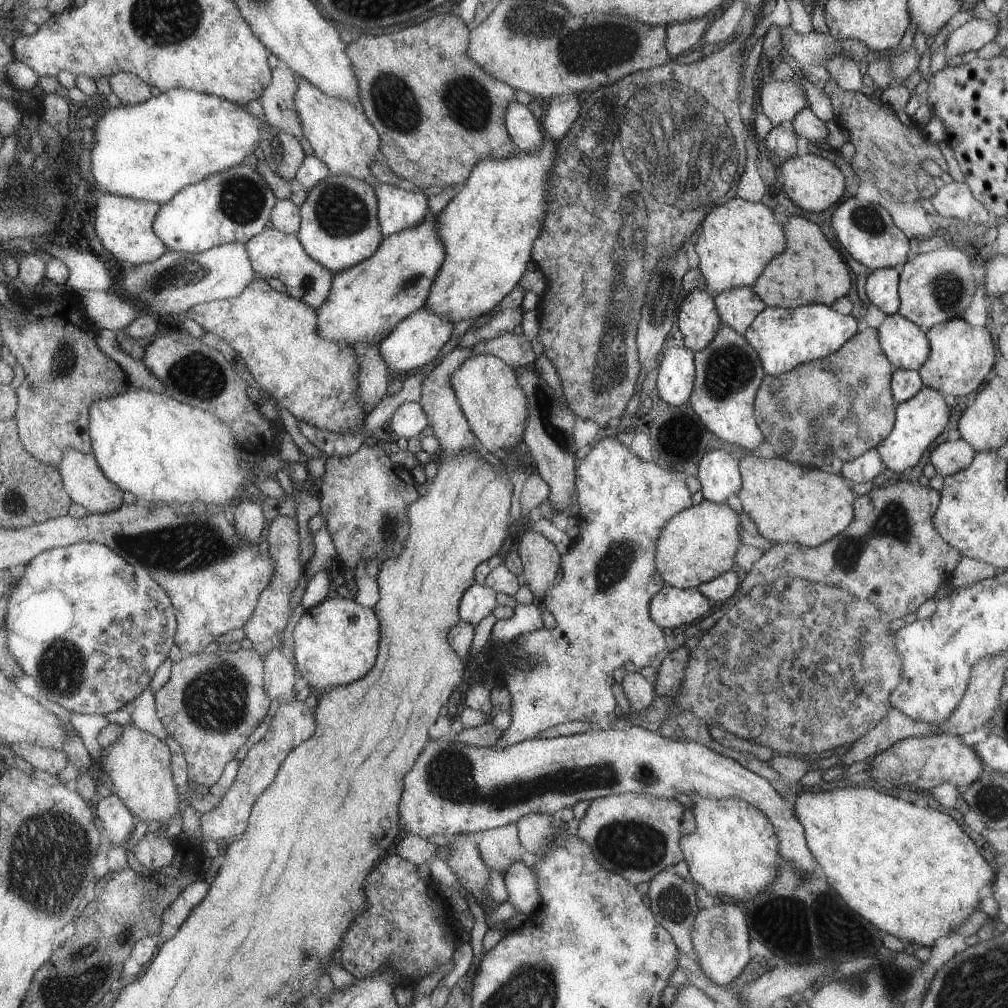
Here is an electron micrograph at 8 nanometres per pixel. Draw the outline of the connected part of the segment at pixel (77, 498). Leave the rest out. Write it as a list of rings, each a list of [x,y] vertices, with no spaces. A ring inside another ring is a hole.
[[[68,449],[59,471],[64,478],[65,488],[71,496],[72,502],[85,506],[91,513],[110,513],[123,506],[125,498],[123,489],[109,480],[94,454],[88,455],[75,449]]]

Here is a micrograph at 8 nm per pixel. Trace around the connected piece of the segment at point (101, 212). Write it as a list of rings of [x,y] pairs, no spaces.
[[[109,191],[104,192],[95,207],[97,218],[95,231],[99,240],[103,240],[103,247],[117,259],[129,262],[132,266],[158,259],[167,250],[166,245],[153,229],[158,208],[156,202],[132,199]]]

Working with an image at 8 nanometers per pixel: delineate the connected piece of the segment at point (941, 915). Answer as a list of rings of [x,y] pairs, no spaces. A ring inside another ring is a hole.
[[[851,786],[823,793],[802,792],[801,795],[792,798],[794,815],[798,817],[805,829],[807,848],[810,849],[811,856],[815,858],[817,864],[821,866],[827,884],[845,900],[845,904],[849,908],[853,908],[857,914],[861,914],[865,920],[868,920],[883,934],[894,936],[916,947],[927,946],[930,949],[939,938],[942,939],[953,933],[960,924],[963,924],[973,914],[973,910],[977,908],[975,904],[979,904],[979,896],[977,896],[979,888],[983,888],[987,882],[992,882],[991,866],[981,858],[981,854],[975,848],[975,844],[971,842],[971,838],[955,824],[953,818],[949,818],[947,814],[941,814],[933,808],[917,808],[917,806],[913,806],[912,800],[904,802],[899,798],[880,794],[871,788],[854,788]]]

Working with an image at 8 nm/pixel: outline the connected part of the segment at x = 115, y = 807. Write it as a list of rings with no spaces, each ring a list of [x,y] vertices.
[[[117,794],[97,799],[96,813],[101,820],[105,839],[115,845],[121,845],[125,850],[131,830],[136,819],[123,804],[123,800]]]

